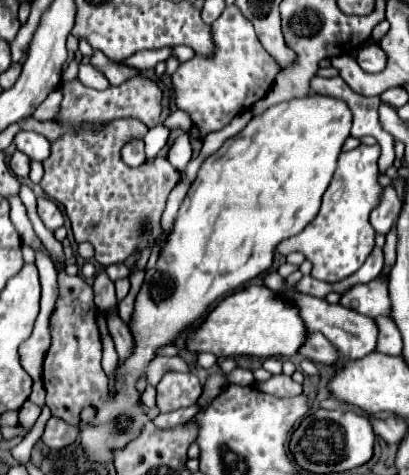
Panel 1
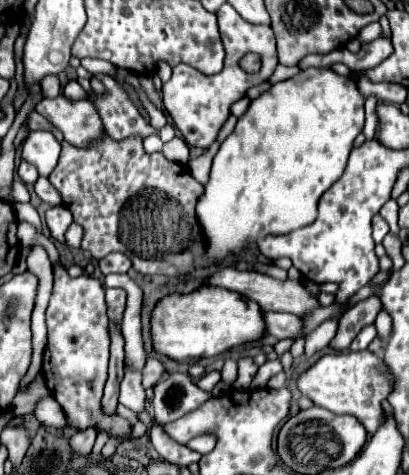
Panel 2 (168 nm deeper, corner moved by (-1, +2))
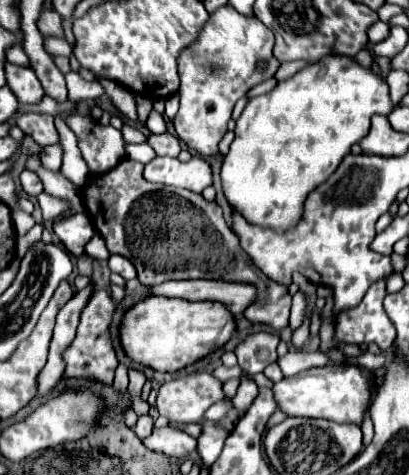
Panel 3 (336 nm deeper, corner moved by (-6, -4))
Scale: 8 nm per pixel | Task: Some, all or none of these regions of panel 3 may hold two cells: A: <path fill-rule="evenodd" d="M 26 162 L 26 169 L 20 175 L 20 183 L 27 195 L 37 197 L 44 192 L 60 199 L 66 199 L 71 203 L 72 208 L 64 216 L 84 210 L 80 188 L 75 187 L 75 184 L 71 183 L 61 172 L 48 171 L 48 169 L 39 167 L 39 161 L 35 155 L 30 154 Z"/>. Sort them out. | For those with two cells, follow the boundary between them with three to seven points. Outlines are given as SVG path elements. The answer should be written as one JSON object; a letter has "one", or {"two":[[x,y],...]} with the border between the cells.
{"A":{"two":[[26,168],[33,170],[38,175],[44,191]]}}

